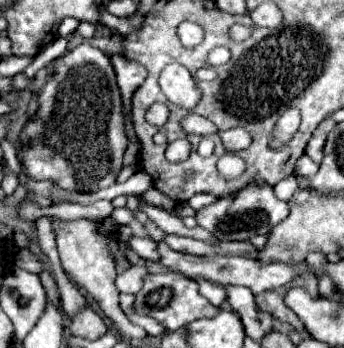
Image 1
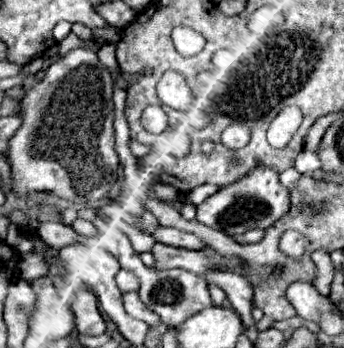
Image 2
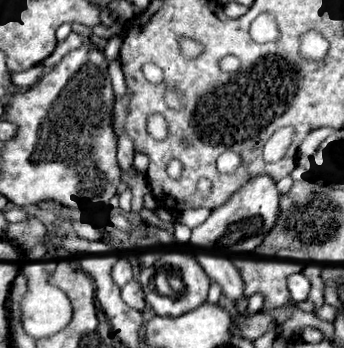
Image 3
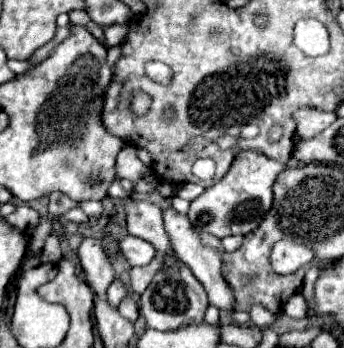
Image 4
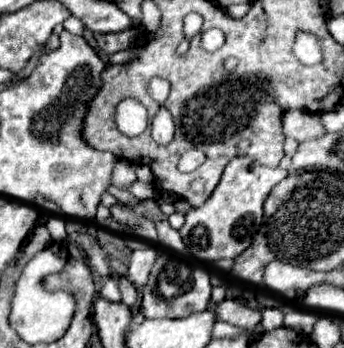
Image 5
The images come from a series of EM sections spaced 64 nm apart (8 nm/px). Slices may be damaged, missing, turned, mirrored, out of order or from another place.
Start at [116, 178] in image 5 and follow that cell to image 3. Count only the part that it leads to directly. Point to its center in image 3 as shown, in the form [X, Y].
[139, 188]

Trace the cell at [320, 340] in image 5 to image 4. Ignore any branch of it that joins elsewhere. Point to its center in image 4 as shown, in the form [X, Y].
[325, 343]

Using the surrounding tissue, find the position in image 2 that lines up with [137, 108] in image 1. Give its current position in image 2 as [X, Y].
[134, 113]

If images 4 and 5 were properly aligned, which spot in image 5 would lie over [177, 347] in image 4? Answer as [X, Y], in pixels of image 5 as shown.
[182, 331]

